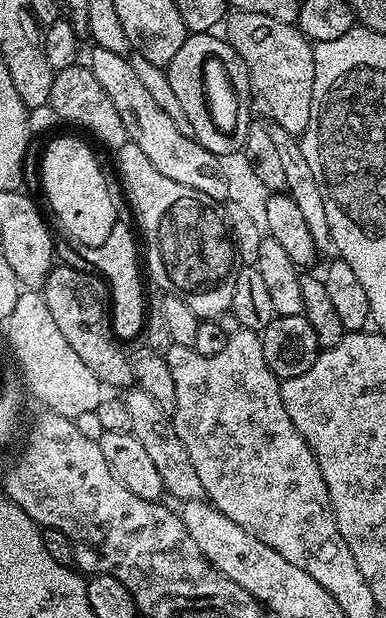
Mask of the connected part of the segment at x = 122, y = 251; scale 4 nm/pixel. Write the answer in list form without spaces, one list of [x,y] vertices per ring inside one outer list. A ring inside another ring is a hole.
[[[121,214],[118,215],[111,234],[107,234],[107,242],[103,242],[103,246],[77,244],[75,248],[78,254],[90,264],[86,265],[103,277],[111,297],[113,332],[122,342],[133,340],[136,336],[138,339],[142,335],[147,315],[147,291],[145,292],[144,286],[141,285],[141,268],[137,265],[137,244],[139,248],[139,240],[135,235],[130,217]]]

